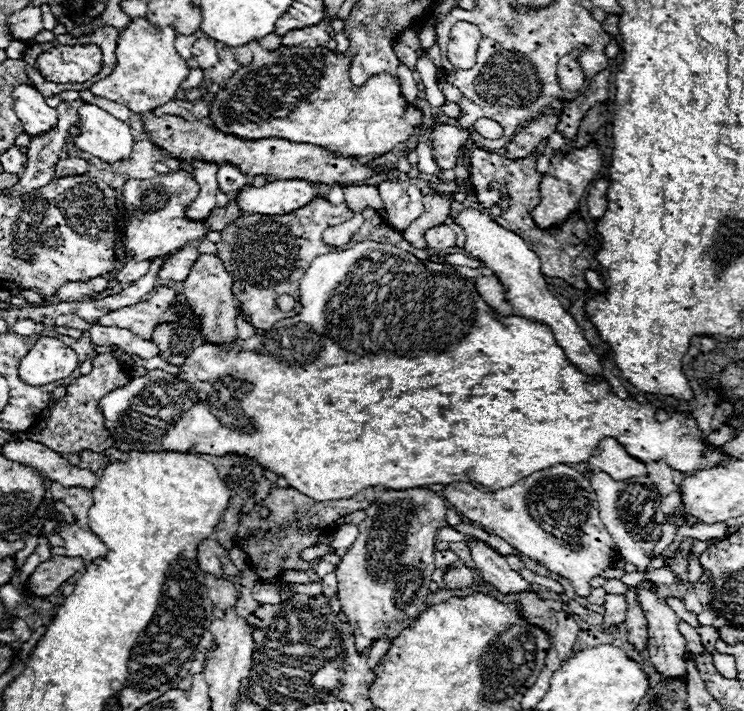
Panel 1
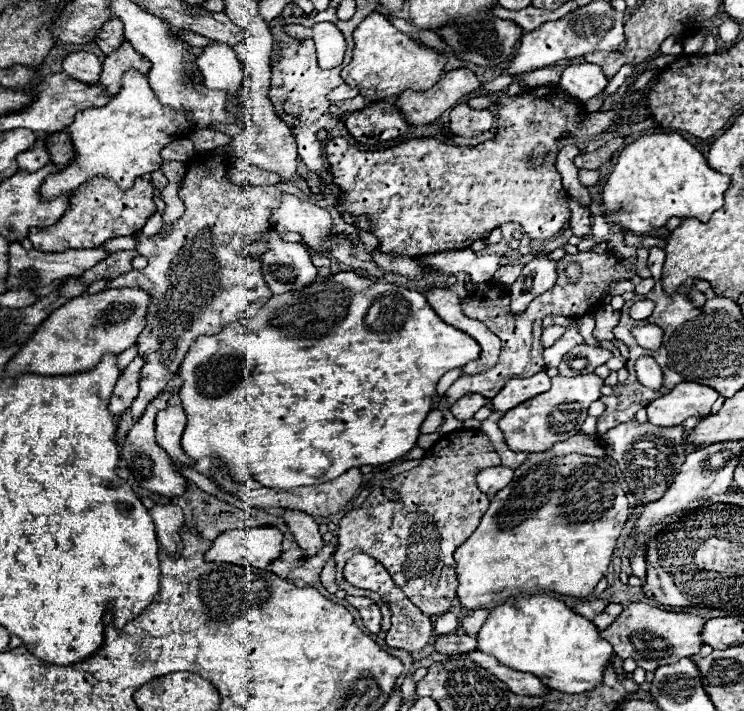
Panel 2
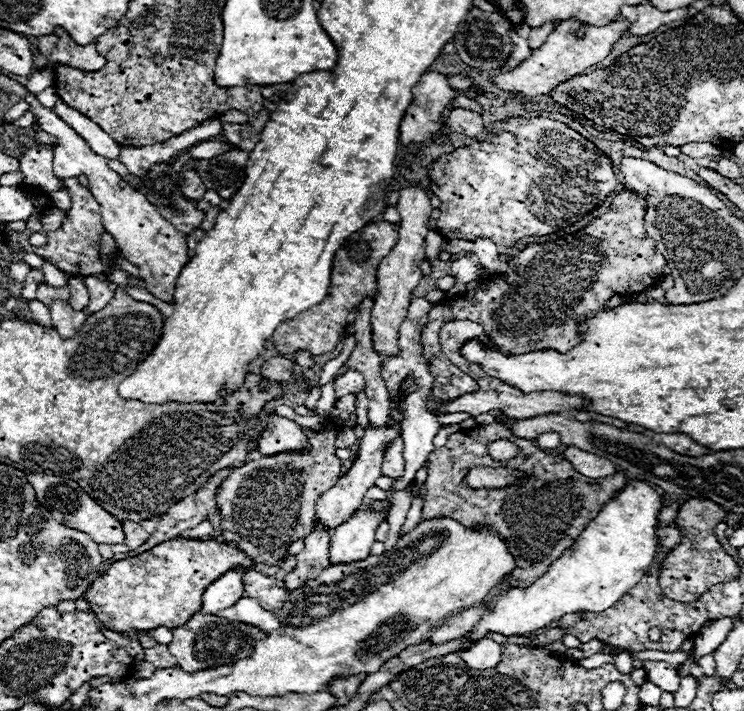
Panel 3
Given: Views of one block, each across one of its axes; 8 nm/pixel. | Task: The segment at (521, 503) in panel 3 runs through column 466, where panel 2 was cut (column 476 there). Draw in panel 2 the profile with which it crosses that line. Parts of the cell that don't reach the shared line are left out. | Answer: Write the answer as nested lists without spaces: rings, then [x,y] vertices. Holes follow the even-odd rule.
[[[456,430],[444,434],[422,458],[420,466],[396,474],[392,478],[376,480],[374,490],[366,502],[350,510],[338,524],[338,550],[336,558],[336,582],[352,596],[368,596],[376,600],[382,610],[382,630],[390,630],[390,610],[382,596],[370,590],[350,586],[344,576],[344,564],[358,552],[366,552],[390,572],[392,580],[408,600],[418,606],[426,616],[444,614],[456,600],[458,574],[454,552],[460,548],[480,524],[490,498],[482,494],[474,482],[476,474],[484,468],[500,464],[490,438],[482,430]],[[382,488],[400,492],[400,502],[388,502],[382,496]]]

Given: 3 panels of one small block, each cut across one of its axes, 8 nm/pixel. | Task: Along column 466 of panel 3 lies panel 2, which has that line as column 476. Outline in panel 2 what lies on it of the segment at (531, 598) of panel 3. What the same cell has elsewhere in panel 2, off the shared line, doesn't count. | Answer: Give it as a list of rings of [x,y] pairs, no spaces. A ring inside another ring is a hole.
[[[541,593],[526,598],[514,598],[512,604],[504,602],[488,610],[488,618],[480,628],[480,632],[476,634],[476,640],[478,640],[478,650],[498,658],[500,664],[518,672],[534,674],[548,688],[568,692],[568,694],[582,694],[600,686],[602,672],[610,664],[610,656],[612,656],[612,644],[600,638],[598,628],[590,620],[570,610],[562,600]]]

